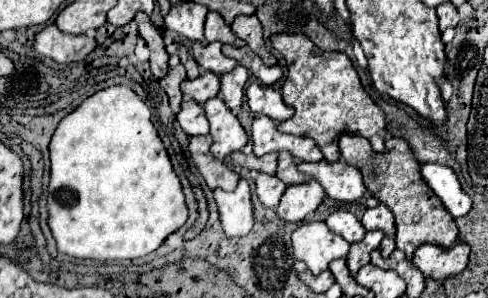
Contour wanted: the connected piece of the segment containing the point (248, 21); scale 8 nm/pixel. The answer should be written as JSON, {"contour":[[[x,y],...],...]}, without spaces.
{"contour":[[[236,16],[232,22],[232,32],[242,38],[256,54],[264,58],[264,40],[262,40],[262,26],[256,16]]]}

